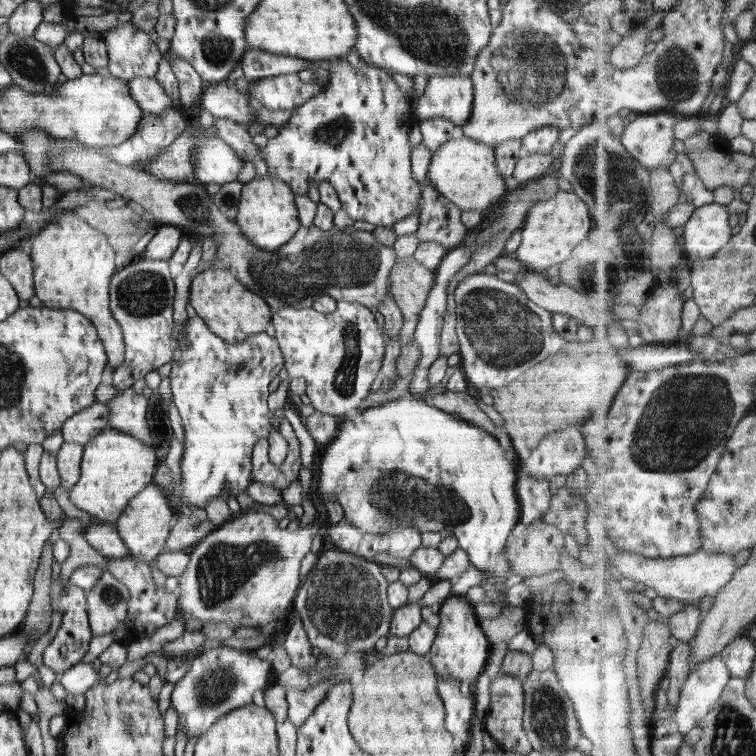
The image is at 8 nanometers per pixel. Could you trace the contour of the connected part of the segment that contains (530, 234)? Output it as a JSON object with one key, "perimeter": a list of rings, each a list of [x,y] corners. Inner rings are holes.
{"perimeter":[[[558,191],[552,198],[536,202],[526,214],[521,231],[521,243],[516,250],[516,258],[529,270],[545,272],[551,266],[573,258],[575,247],[590,234],[592,228],[588,206],[577,192]]]}

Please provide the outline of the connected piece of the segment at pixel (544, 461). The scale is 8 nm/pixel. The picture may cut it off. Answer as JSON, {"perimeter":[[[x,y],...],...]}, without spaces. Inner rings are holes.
{"perimeter":[[[579,426],[552,432],[531,450],[529,458],[520,464],[520,471],[548,480],[556,474],[580,473],[586,448]]]}

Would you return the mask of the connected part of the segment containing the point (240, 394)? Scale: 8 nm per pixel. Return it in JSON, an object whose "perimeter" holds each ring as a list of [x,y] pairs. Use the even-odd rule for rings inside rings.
{"perimeter":[[[198,316],[184,321],[182,333],[178,333],[173,342],[174,354],[172,356],[171,388],[174,395],[174,404],[180,413],[185,440],[183,444],[182,462],[180,462],[180,484],[173,484],[166,488],[169,506],[174,513],[174,522],[183,512],[184,518],[192,512],[184,508],[201,507],[212,499],[221,496],[225,498],[223,488],[231,488],[229,497],[236,497],[238,493],[246,490],[252,482],[252,450],[254,444],[261,438],[269,438],[272,431],[270,410],[268,409],[269,386],[277,374],[285,368],[282,349],[275,336],[269,336],[266,331],[245,338],[241,343],[230,344],[223,338],[216,336],[208,325]],[[178,490],[180,500],[171,496],[171,491]]]}

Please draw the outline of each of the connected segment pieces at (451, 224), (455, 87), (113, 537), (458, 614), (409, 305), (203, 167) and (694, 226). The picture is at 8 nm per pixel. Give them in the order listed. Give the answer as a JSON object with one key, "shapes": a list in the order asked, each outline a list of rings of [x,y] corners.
{"shapes":[[[[428,182],[422,186],[421,201],[420,224],[416,232],[419,242],[438,242],[447,249],[458,246],[468,232],[462,223],[462,210]]],[[[432,75],[415,107],[415,120],[442,117],[450,119],[454,126],[460,128],[470,117],[474,105],[473,80],[468,75]]],[[[84,524],[82,536],[101,555],[108,557],[124,557],[124,555],[130,555],[130,550],[126,548],[126,544],[122,542],[122,539],[116,531],[116,527],[113,525]]],[[[449,595],[440,605],[440,624],[427,657],[442,678],[454,678],[471,694],[476,679],[488,664],[492,644],[487,639],[476,617],[473,604],[462,595]]],[[[412,255],[395,257],[388,289],[403,314],[403,326],[399,334],[401,348],[414,336],[421,310],[426,304],[430,289],[434,286],[434,276],[435,272],[416,261]]],[[[219,137],[198,140],[198,148],[194,151],[196,181],[201,184],[226,184],[238,181],[245,162],[237,156],[235,150]]],[[[716,202],[699,207],[694,218],[689,220],[684,226],[683,243],[686,255],[695,261],[718,255],[735,237],[734,226],[732,226],[732,216],[730,206],[726,204],[718,204],[718,202]]]]}

